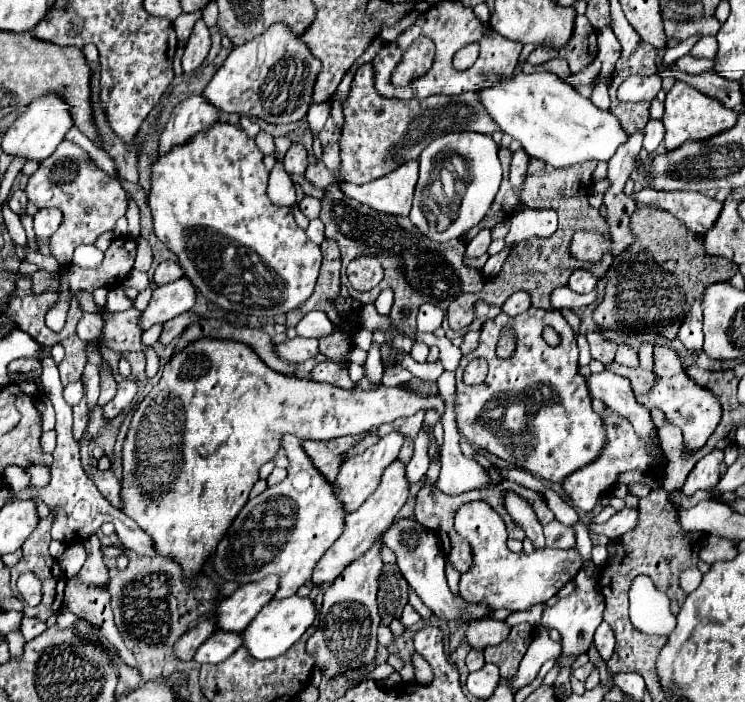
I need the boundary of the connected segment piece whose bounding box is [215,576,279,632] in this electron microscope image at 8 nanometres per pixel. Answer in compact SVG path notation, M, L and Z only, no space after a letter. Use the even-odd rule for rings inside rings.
M267 576L259 582L239 586L215 608L217 628L223 632L243 632L243 626L247 626L247 622L251 622L251 618L255 618L255 614L269 600L273 600L277 588L279 578L275 576Z

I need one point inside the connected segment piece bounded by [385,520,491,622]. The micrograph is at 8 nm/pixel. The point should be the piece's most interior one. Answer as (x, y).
(419, 556)

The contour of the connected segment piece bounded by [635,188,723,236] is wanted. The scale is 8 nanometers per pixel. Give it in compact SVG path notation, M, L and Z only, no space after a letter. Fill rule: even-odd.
M645 188L635 194L637 206L659 206L673 216L677 216L689 230L697 234L705 234L717 222L723 202L709 198L701 192L657 192L653 188Z

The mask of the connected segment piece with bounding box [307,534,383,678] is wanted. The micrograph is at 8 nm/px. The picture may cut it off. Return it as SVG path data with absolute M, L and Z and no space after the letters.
M383 534L361 558L351 562L323 594L323 606L319 612L321 624L317 632L309 638L307 652L315 656L317 660L315 664L327 674L327 678L343 674L349 668L361 668L373 662L375 658L377 626L379 626L377 580L383 570L381 548L383 548Z

